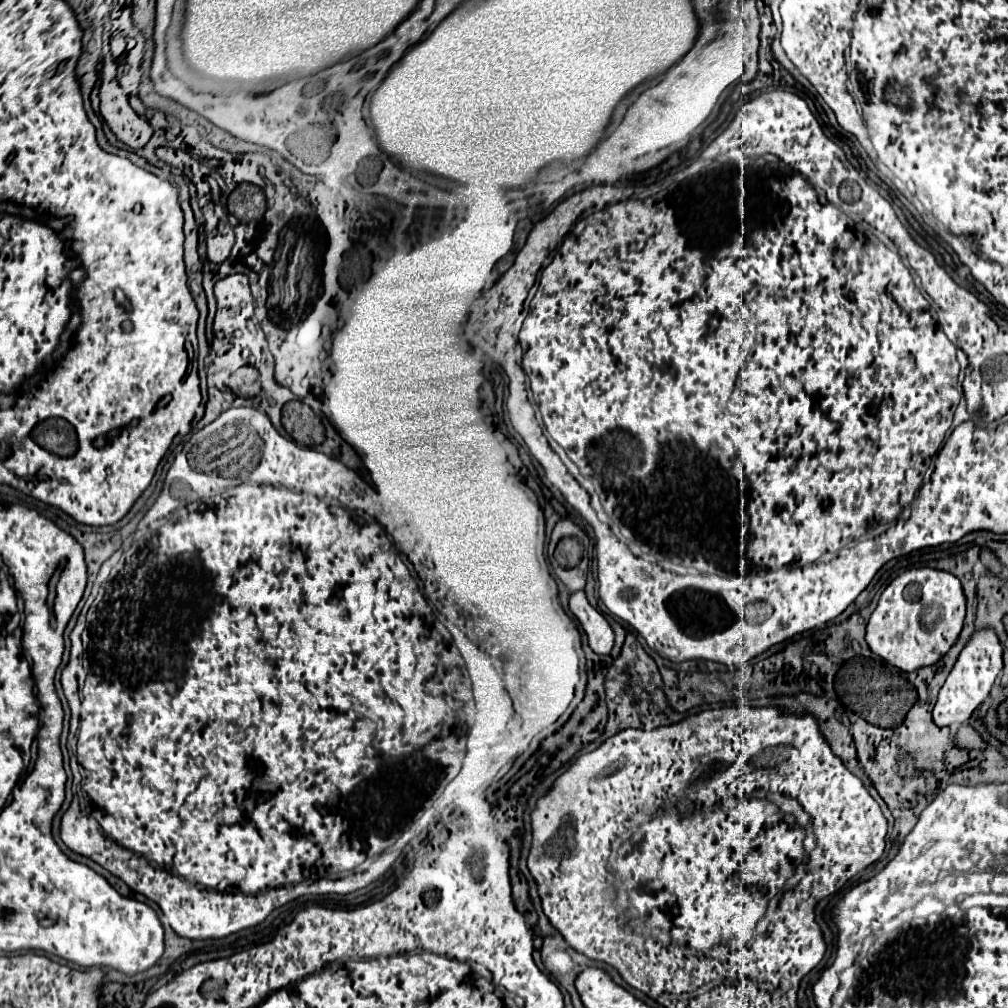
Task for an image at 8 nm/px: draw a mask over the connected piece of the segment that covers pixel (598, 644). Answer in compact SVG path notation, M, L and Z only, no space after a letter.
M576 591L570 597L570 611L576 615L588 635L590 649L598 655L608 655L614 647L614 631L608 621L588 603L584 591Z

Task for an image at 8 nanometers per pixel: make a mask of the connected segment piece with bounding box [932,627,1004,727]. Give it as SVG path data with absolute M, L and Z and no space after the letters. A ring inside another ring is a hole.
M988 627L988 629L974 631L970 641L962 649L954 669L950 671L944 687L940 689L938 703L936 703L934 711L932 711L934 723L938 727L958 727L958 725L966 723L974 715L978 705L990 695L990 689L992 689L994 681L998 679L998 675L1000 675L1000 671L1004 667L1002 653L1004 653L1004 647L1002 647L1002 643L1000 643L994 629Z

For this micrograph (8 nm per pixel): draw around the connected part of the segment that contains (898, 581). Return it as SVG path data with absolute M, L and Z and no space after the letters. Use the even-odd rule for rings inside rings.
M910 569L898 575L882 593L878 607L870 615L866 641L872 653L890 665L910 673L940 661L956 643L966 613L966 597L960 581L946 571Z

